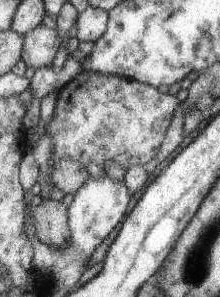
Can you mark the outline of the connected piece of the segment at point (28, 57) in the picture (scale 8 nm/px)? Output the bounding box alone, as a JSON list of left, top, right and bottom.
[21,25,61,72]

